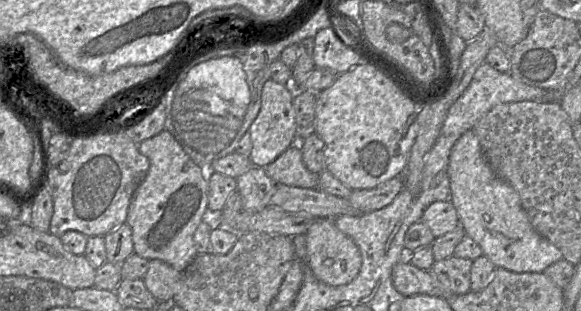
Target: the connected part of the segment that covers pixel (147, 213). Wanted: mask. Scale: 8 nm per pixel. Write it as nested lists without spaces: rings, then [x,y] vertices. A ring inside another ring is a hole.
[[[166,130],[139,143],[138,150],[149,159],[150,167],[132,197],[126,219],[126,223],[132,230],[134,253],[149,261],[162,260],[177,271],[183,272],[197,255],[193,236],[208,212],[207,171],[196,165]]]

